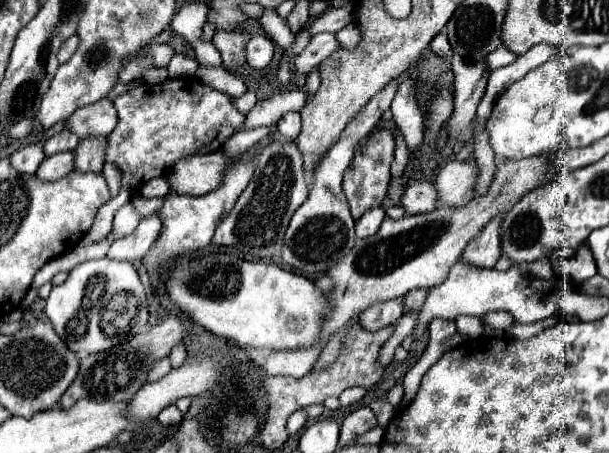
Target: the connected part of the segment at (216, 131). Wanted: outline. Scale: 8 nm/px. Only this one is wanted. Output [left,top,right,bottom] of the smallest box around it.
[80,78,246,246]

